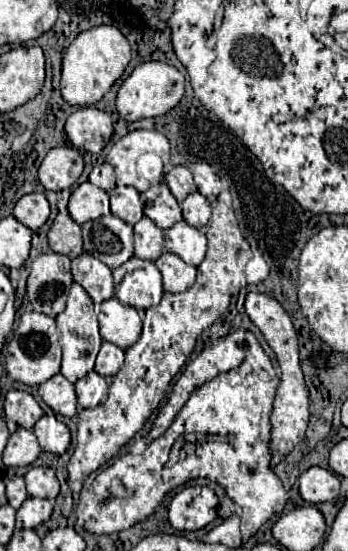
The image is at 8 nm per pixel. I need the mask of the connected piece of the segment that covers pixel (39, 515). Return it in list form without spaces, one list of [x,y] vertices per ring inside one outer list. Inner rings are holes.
[[[28,498],[16,512],[16,528],[36,528],[52,514],[52,502],[44,498]]]

